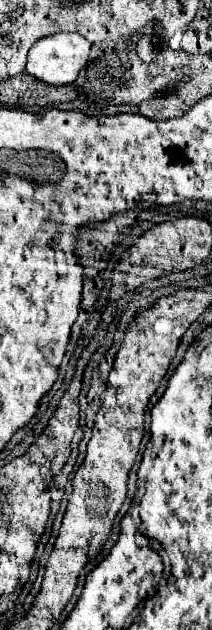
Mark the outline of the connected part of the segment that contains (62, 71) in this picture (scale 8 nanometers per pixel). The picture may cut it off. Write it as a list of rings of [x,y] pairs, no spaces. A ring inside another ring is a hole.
[[[77,33],[39,39],[27,59],[27,73],[49,85],[71,85],[89,59],[91,43]]]

